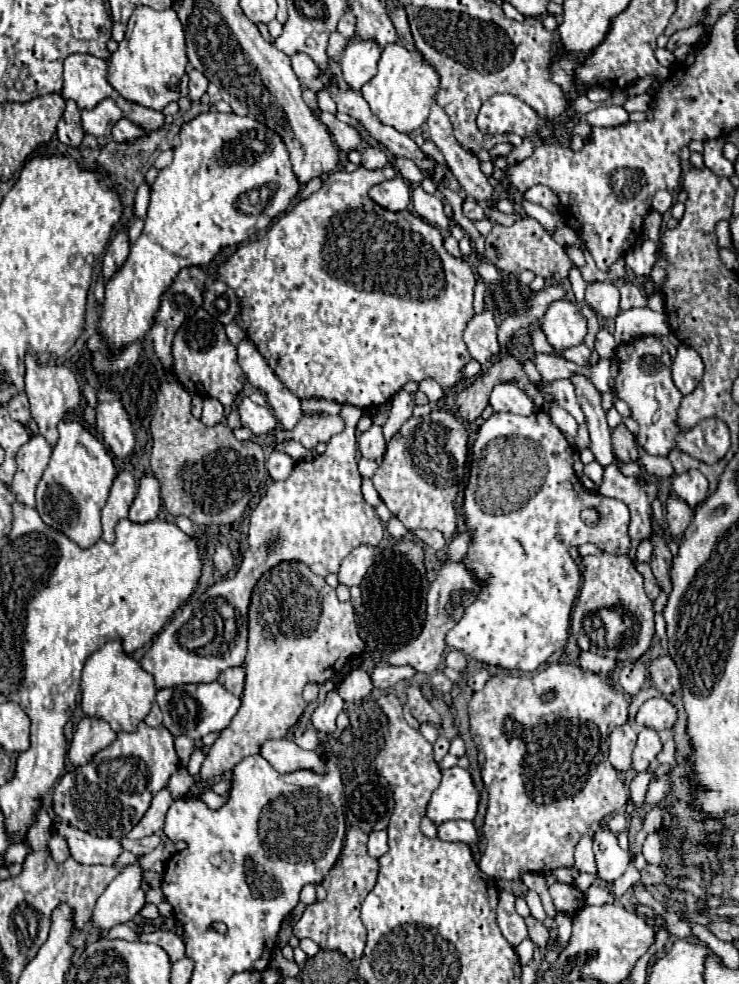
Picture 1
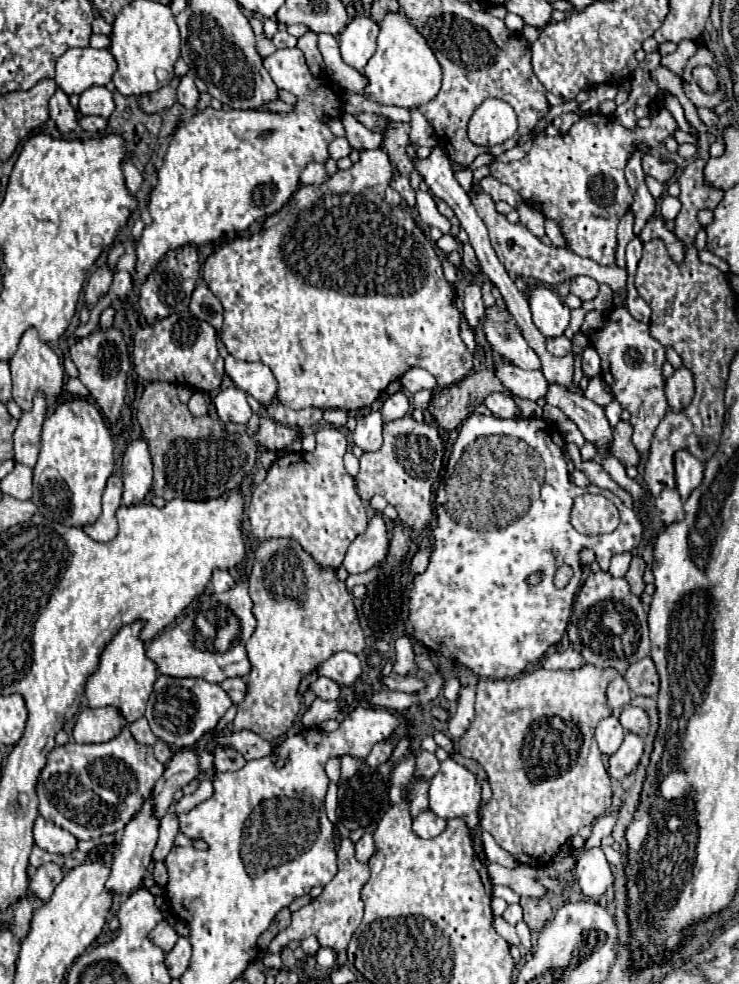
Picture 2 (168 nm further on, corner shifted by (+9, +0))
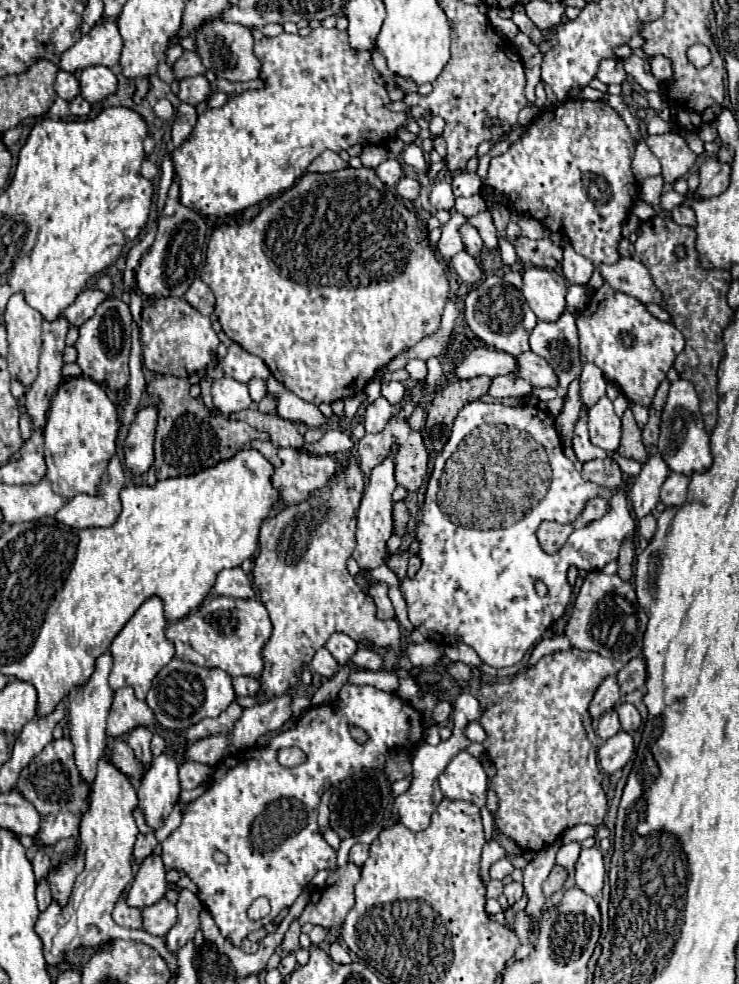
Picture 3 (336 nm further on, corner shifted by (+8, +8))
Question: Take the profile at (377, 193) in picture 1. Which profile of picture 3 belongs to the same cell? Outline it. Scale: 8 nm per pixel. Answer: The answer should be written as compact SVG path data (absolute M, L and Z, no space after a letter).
M402 177L402 179L398 181L398 185L394 185L394 189L396 189L396 193L398 193L400 197L412 201L412 199L418 197L420 183L418 183L414 177Z

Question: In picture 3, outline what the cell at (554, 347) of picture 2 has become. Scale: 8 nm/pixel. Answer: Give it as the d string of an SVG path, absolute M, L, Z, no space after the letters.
M566 311L554 323L538 321L534 331L530 333L530 349L536 355L544 357L554 369L560 381L558 395L562 397L570 381L576 379L582 371L582 361L578 353L578 329L574 315Z

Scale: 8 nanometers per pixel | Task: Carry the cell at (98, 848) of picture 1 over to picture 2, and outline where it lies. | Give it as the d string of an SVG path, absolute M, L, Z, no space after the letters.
M37 815L35 823L33 823L33 839L35 845L41 847L47 853L71 853L75 849L77 839L73 839L73 835L69 835L67 831L61 831L61 827L57 827L55 823L45 821L41 815Z

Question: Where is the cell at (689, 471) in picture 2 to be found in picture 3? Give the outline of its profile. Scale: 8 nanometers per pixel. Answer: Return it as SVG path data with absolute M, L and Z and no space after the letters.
M678 379L670 385L670 393L664 405L662 421L660 421L660 439L658 439L658 451L666 465L680 475L692 477L694 473L708 471L712 465L710 455L710 437L704 431L702 415L700 415L700 403L698 395L694 391L694 385L686 379Z

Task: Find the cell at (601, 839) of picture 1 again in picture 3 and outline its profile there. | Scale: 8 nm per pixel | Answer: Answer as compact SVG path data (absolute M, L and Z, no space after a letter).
M598 847L582 849L580 859L576 863L576 885L584 893L596 897L602 891L604 877L606 877L606 869L604 869L604 857L600 849Z

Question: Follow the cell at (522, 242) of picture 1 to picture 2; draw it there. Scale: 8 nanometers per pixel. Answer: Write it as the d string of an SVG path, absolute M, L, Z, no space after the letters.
M487 193L471 195L471 201L473 201L479 217L483 219L483 223L489 229L489 239L491 239L491 245L493 245L499 261L503 263L503 267L509 273L515 273L517 277L523 277L523 279L535 279L535 281L551 285L551 287L557 283L563 283L571 277L587 275L587 277L593 277L597 283L609 285L615 293L627 293L627 269L625 267L617 267L617 265L603 267L587 257L575 255L569 249L559 249L559 247L551 247L551 245L541 243L541 239L537 239L525 225L521 225L521 223L511 225L503 215L499 215L495 211L493 199Z

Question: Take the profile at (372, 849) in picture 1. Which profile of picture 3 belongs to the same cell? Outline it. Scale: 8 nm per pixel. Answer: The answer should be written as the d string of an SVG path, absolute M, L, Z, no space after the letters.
M356 843L356 845L350 849L350 861L356 863L358 867L362 867L362 863L368 859L368 849L370 849L370 845L366 845L366 843Z

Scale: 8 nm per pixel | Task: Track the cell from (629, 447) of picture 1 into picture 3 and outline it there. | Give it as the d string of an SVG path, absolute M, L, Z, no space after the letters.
M630 407L624 411L622 417L622 439L620 439L620 447L618 447L620 455L634 459L638 463L644 463L648 459L648 451L642 445L642 437L640 437L640 429L634 421L634 415L630 411Z

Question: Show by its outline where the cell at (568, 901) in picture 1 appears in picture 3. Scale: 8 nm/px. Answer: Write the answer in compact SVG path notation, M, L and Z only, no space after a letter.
M500 859L490 867L490 877L492 879L504 879L508 875L512 875L512 863L508 859Z

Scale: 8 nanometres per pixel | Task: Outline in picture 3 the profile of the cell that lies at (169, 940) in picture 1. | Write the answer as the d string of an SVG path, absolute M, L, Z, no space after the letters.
M160 899L156 905L150 905L142 911L142 929L150 935L164 937L174 927L176 919L176 907L166 899Z

